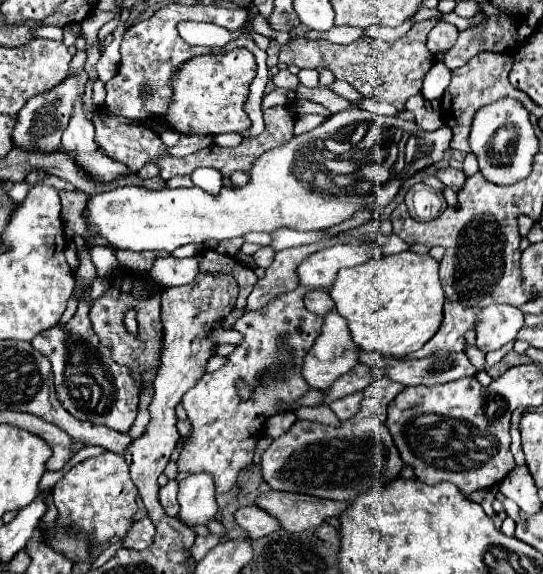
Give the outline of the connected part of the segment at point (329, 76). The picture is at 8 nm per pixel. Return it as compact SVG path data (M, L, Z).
M317 69L319 71L319 87L317 89L297 89L297 97L299 99L309 99L309 101L315 101L315 103L321 103L327 111L331 113L337 113L337 111L343 111L343 109L349 109L353 107L347 99L339 97L333 89L331 89L331 83L335 81L333 73L327 71L327 69Z

